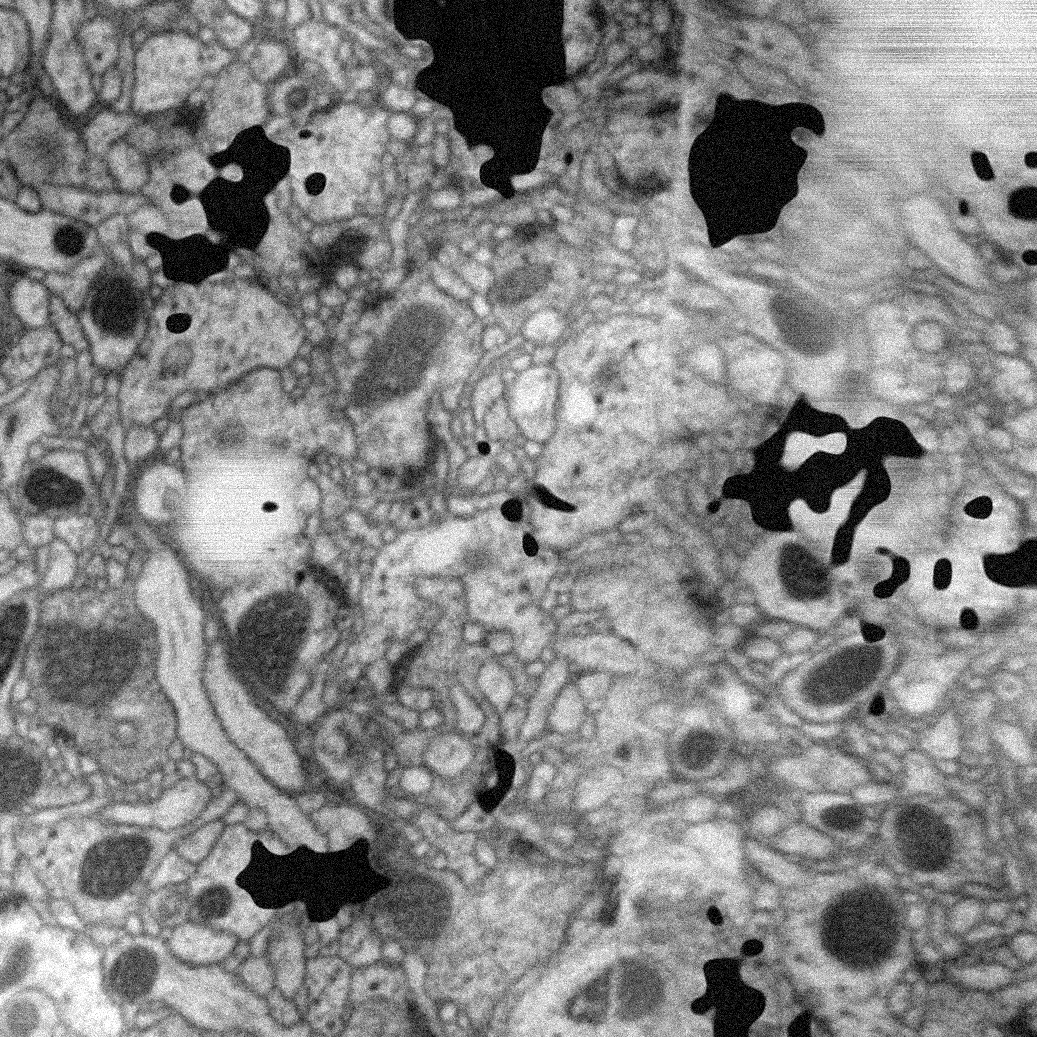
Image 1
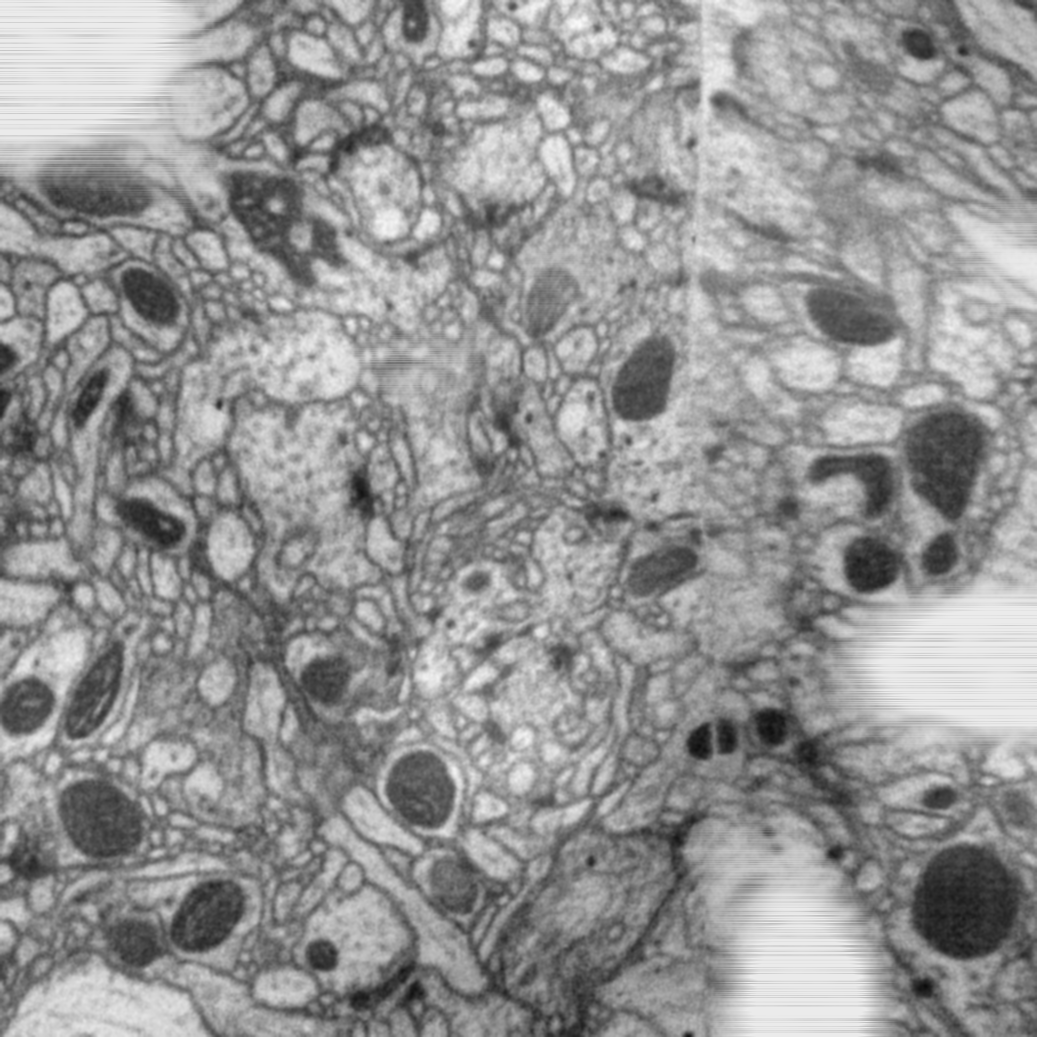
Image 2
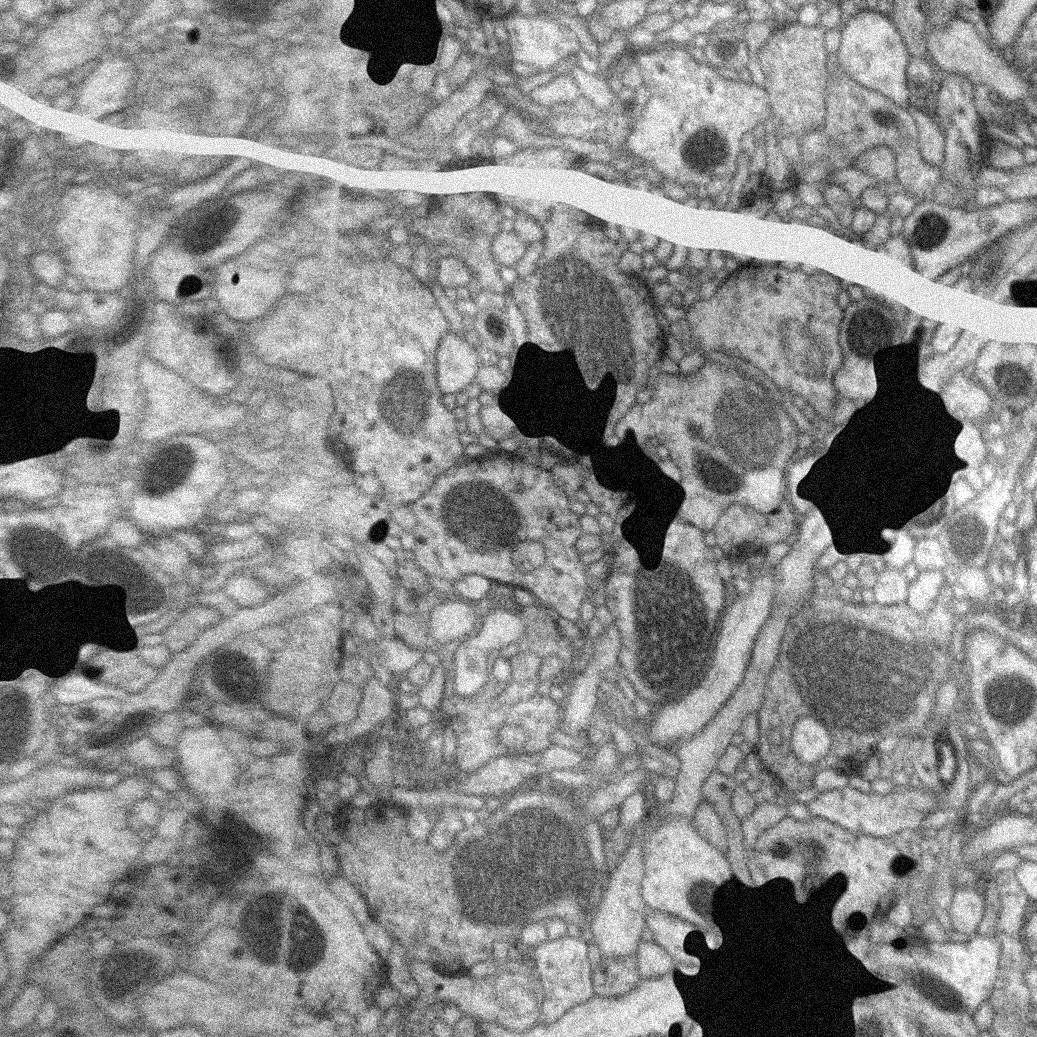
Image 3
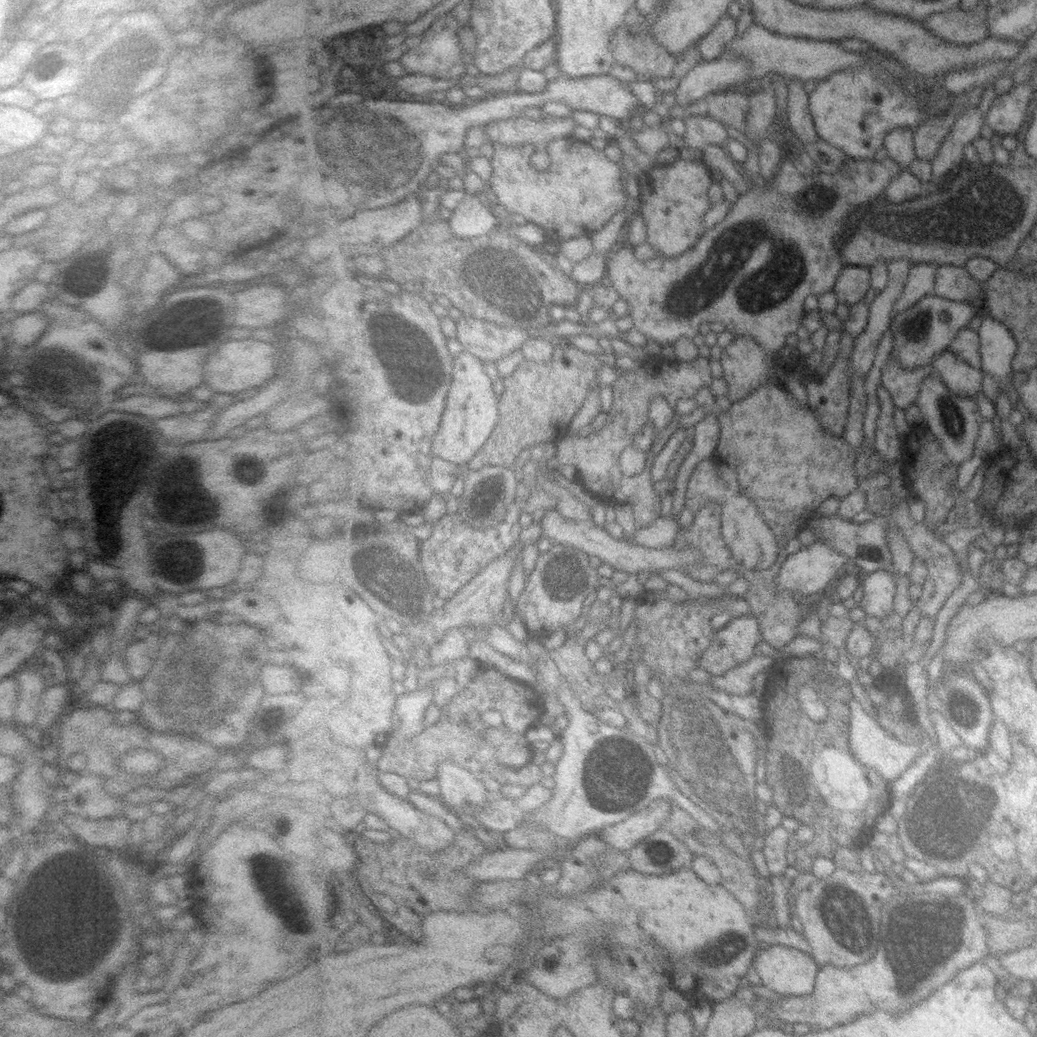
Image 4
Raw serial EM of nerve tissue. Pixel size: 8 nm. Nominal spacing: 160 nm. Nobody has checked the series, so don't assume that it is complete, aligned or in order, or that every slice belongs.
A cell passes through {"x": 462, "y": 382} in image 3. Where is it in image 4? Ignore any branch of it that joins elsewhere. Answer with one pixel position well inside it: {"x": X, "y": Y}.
{"x": 472, "y": 412}

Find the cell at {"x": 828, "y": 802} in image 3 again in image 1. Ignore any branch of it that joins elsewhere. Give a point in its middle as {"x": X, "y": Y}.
{"x": 6, "y": 775}

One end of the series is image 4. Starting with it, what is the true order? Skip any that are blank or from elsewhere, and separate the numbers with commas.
4, 2, 1, 3

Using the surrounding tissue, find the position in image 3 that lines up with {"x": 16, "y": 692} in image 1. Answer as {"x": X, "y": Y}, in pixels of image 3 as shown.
{"x": 919, "y": 723}

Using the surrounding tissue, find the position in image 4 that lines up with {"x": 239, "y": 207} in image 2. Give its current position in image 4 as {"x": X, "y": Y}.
{"x": 819, "y": 229}

